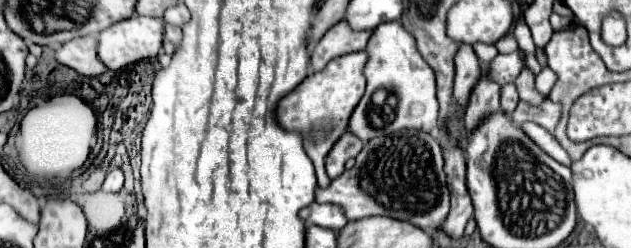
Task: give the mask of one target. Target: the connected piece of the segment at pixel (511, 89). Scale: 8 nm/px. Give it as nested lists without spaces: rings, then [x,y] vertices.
[[[508,83],[502,87],[502,99],[500,99],[500,107],[502,111],[506,111],[506,115],[512,115],[516,105],[518,105],[518,91],[516,91],[516,85],[514,83]]]

